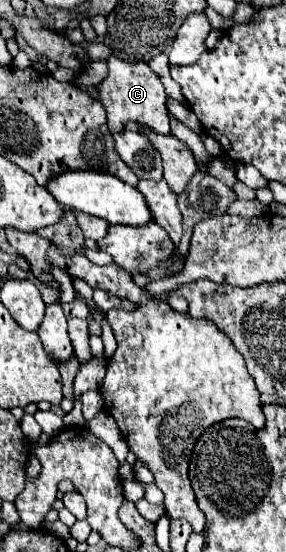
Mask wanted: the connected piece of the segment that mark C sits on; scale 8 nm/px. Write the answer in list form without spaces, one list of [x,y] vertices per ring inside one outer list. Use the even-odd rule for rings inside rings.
[[[117,57],[107,59],[107,77],[97,85],[97,97],[107,111],[107,127],[111,133],[121,133],[127,123],[139,123],[155,133],[170,133],[169,117],[165,107],[165,91],[159,77],[147,67],[147,63],[127,63]]]

